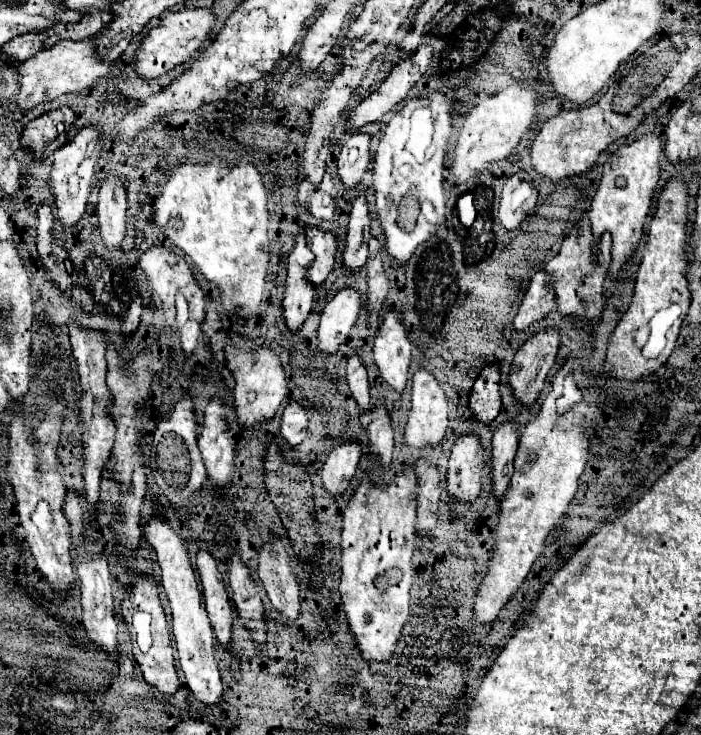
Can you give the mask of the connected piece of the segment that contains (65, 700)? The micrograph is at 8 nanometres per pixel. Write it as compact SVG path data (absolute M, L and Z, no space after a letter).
M53 695L53 709L61 711L61 713L73 713L75 711L75 701L71 695Z

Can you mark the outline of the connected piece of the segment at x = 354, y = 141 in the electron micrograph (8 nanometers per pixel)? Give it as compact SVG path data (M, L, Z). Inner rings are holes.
M355 131L349 141L341 147L341 153L337 157L337 173L347 189L355 187L361 181L365 169L369 169L371 141L373 137L369 133Z

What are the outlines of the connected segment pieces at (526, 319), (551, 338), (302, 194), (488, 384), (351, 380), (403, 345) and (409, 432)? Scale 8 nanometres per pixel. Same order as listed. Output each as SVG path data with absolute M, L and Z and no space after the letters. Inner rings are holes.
M537 269L529 281L525 295L523 295L523 301L515 315L513 327L517 331L523 331L531 323L541 321L553 307L555 307L555 287L553 287L551 279L547 283L547 271Z
M547 327L531 335L517 351L509 373L509 385L523 405L533 405L539 397L547 373L555 363L559 339L559 331L555 327Z
M327 173L321 181L321 185L311 185L307 183L303 191L299 191L297 201L299 205L307 207L307 211L311 215L315 215L317 219L333 219L335 211L337 211L337 197L339 191L335 189L335 179L331 173Z
M491 363L481 371L471 389L471 409L477 419L491 423L501 411L501 363Z
M355 351L347 359L347 383L351 389L351 395L355 397L359 409L369 409L371 405L371 393L369 393L369 377L367 377L367 367L363 365L359 353Z
M391 309L385 313L373 341L373 359L381 377L393 389L403 391L411 363L411 341L399 311Z
M417 367L411 385L411 411L405 427L409 447L437 445L449 423L449 399L443 385L425 367ZM443 421L443 423L437 423Z

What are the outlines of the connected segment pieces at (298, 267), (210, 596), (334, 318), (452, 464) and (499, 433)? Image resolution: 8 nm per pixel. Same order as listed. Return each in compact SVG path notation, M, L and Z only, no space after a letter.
M303 225L295 237L295 247L289 255L287 263L287 289L285 289L285 299L283 299L283 309L285 309L285 321L291 331L299 331L301 325L305 323L313 295L315 295L315 285L307 281L307 265L311 265L311 251L305 245L305 233L307 225Z
M205 547L199 549L195 563L197 563L199 579L203 585L205 607L207 607L215 637L221 645L229 645L229 641L231 641L231 605L229 605L229 597L225 591L223 577L219 573L219 567L217 567L213 555Z
M343 287L325 305L321 313L321 325L317 331L317 349L331 355L347 339L349 329L355 325L361 311L361 293L355 287Z
M465 433L457 437L447 463L447 489L453 499L471 503L479 497L485 453L477 435Z
M513 419L503 421L493 435L493 495L501 497L511 481L513 459L519 447L519 431Z

